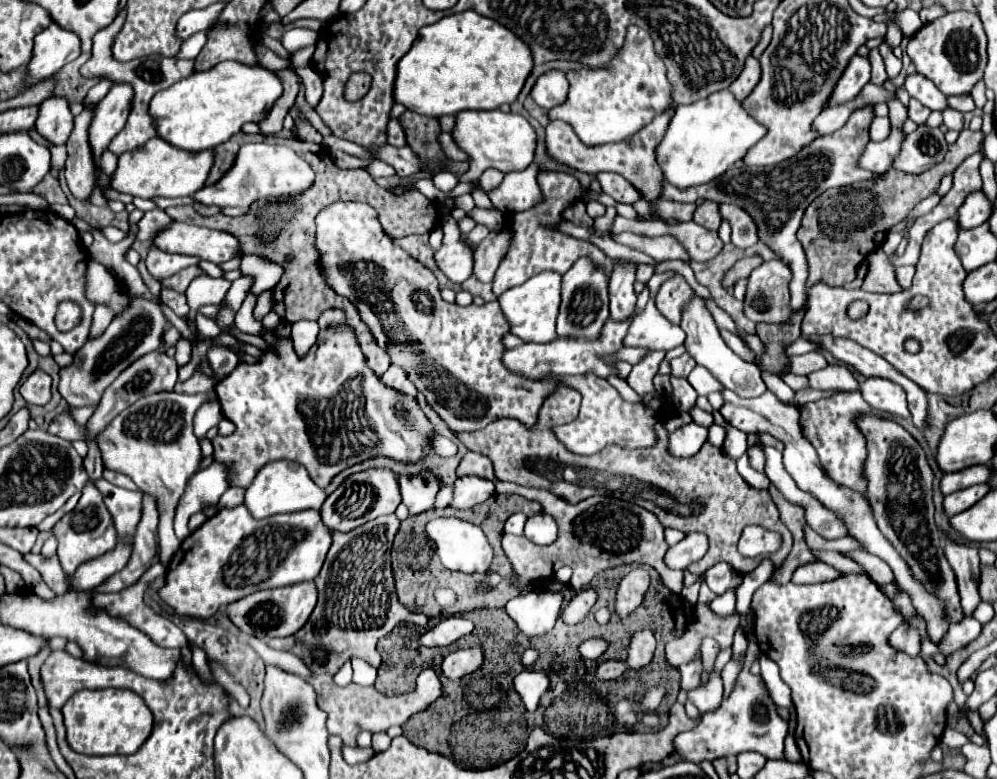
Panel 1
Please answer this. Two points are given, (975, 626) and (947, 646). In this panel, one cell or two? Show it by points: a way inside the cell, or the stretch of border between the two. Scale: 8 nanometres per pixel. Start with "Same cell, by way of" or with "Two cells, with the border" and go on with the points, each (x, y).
Same cell, by way of (963, 638)

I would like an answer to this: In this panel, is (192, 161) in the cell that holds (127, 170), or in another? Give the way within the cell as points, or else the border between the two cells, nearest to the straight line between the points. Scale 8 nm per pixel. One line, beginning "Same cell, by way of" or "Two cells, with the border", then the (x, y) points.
Same cell, by way of (159, 166)

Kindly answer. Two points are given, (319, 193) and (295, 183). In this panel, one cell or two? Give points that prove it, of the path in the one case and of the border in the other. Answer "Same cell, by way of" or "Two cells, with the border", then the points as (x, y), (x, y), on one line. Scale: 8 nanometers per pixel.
Two cells, with the border (277, 143), (291, 148), (312, 167), (315, 174), (312, 187), (309, 187), (299, 197), (288, 199)

